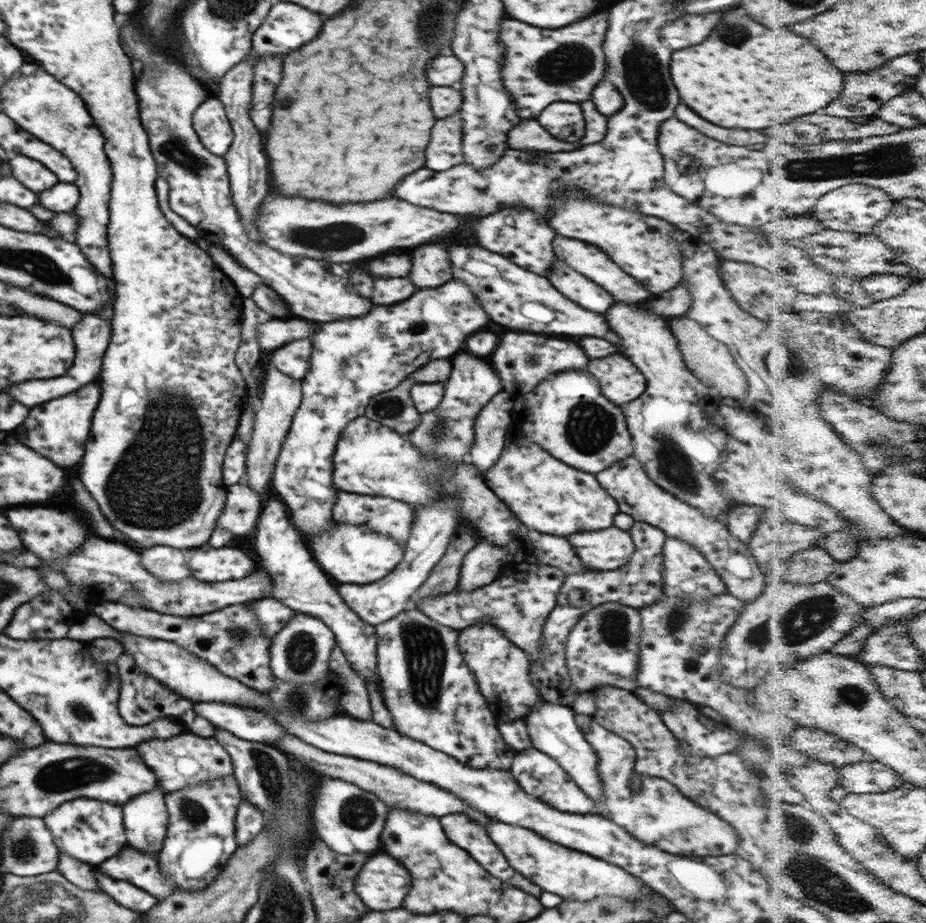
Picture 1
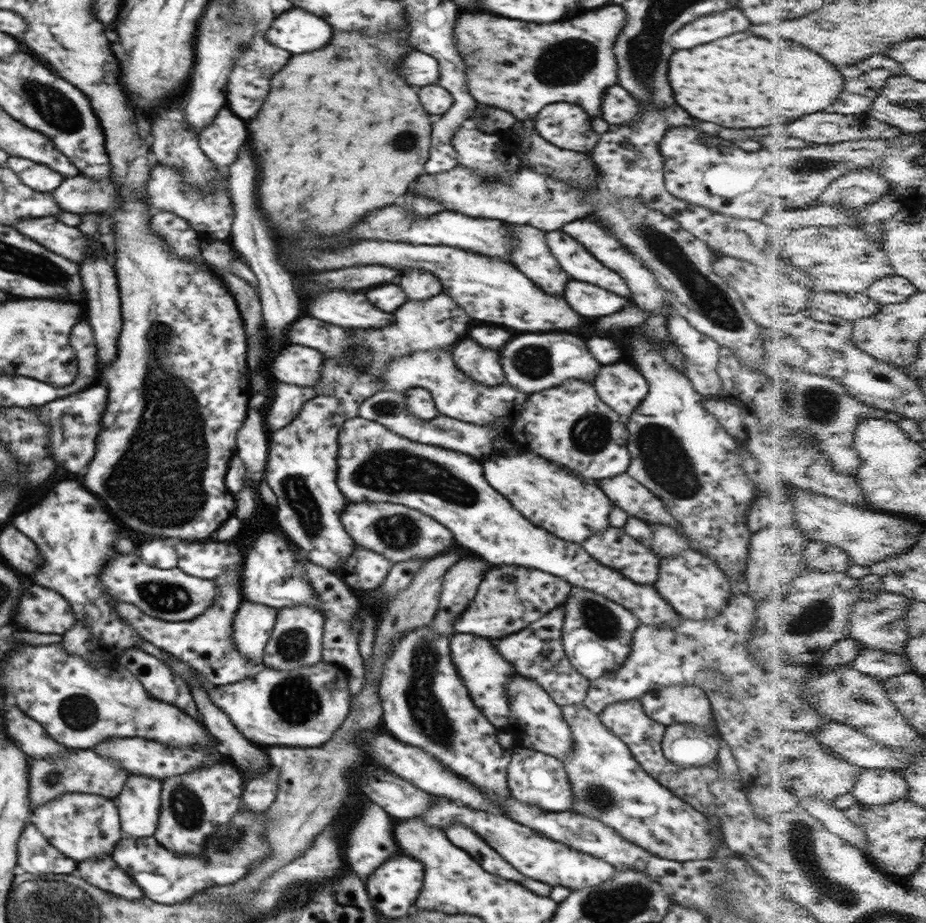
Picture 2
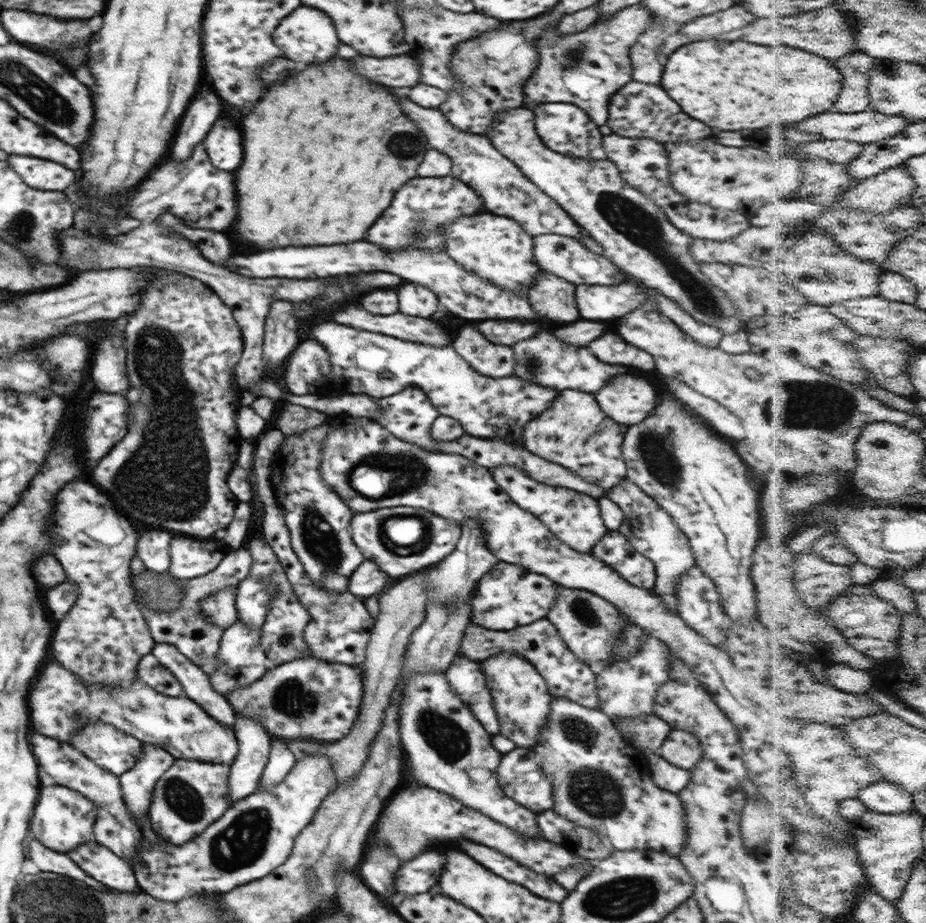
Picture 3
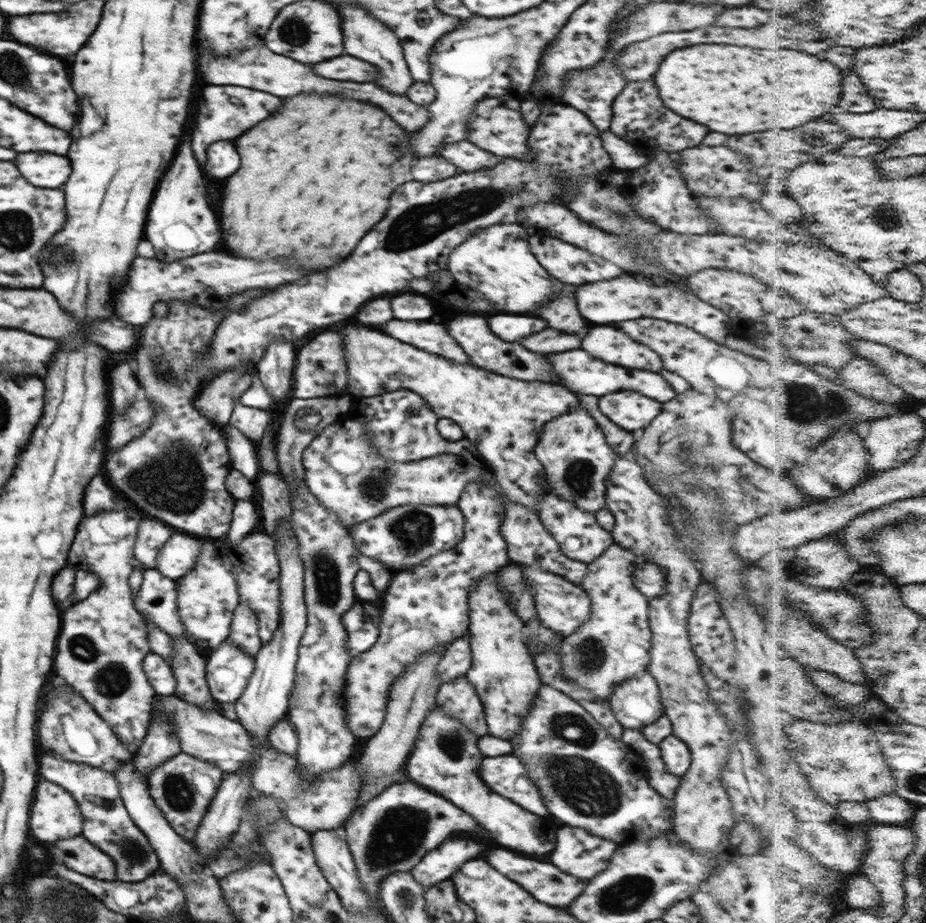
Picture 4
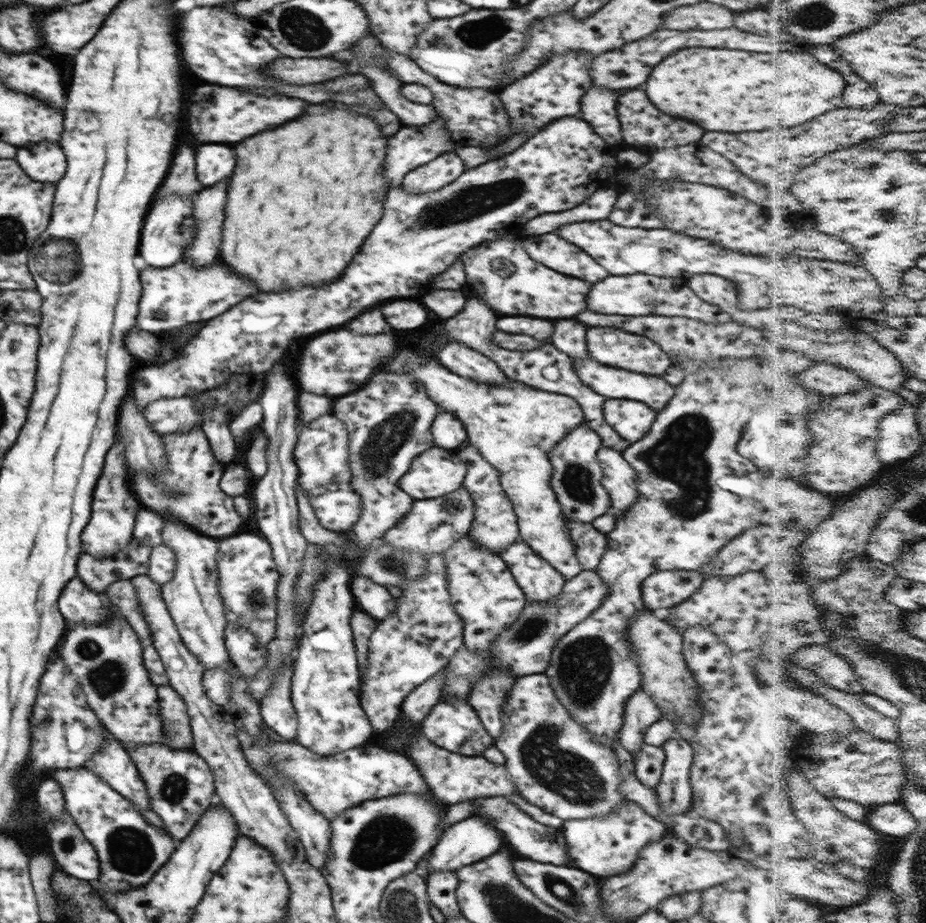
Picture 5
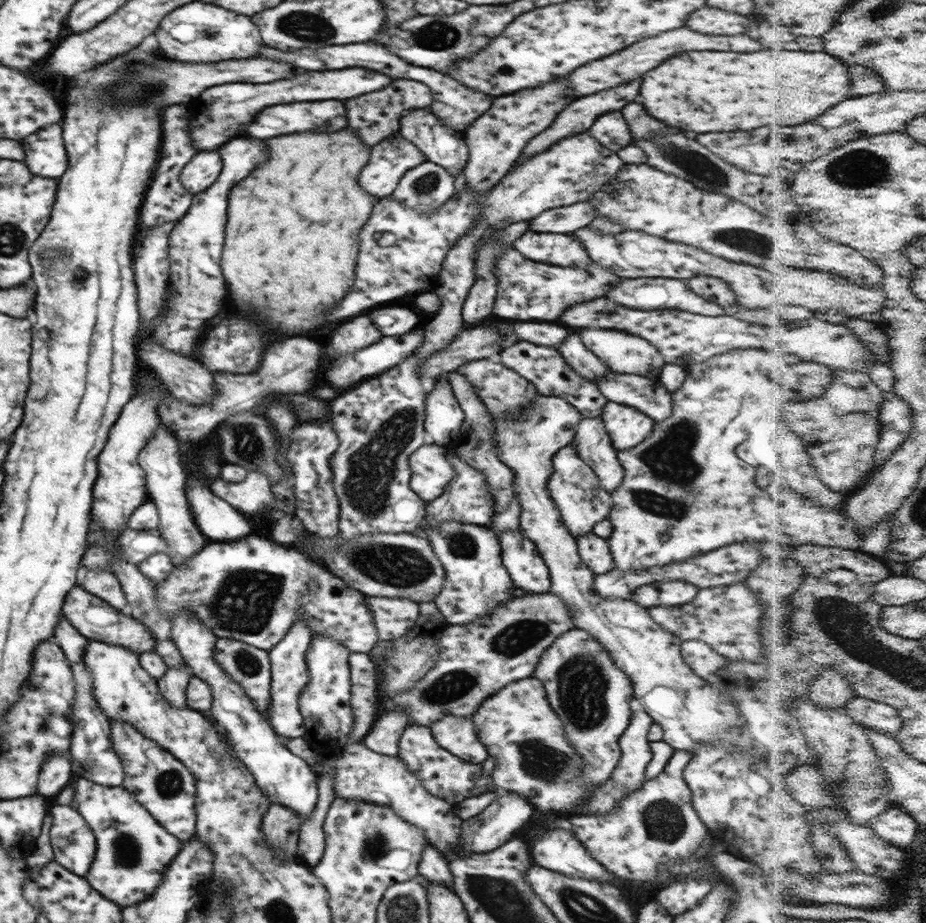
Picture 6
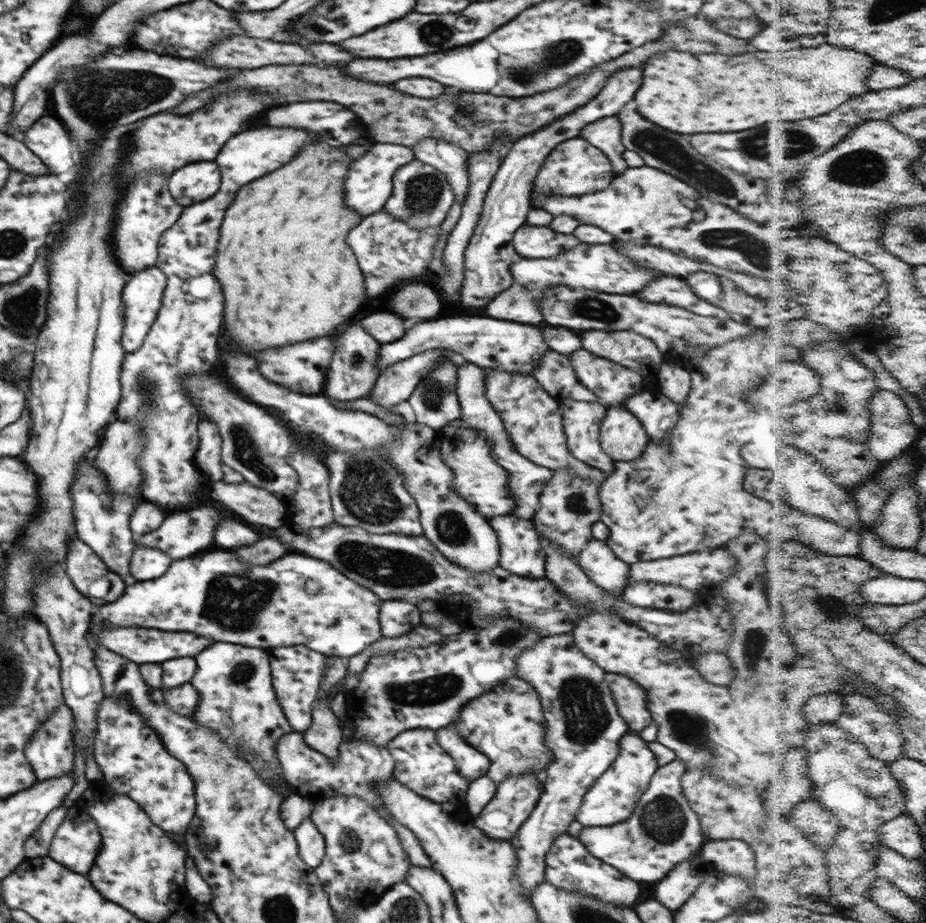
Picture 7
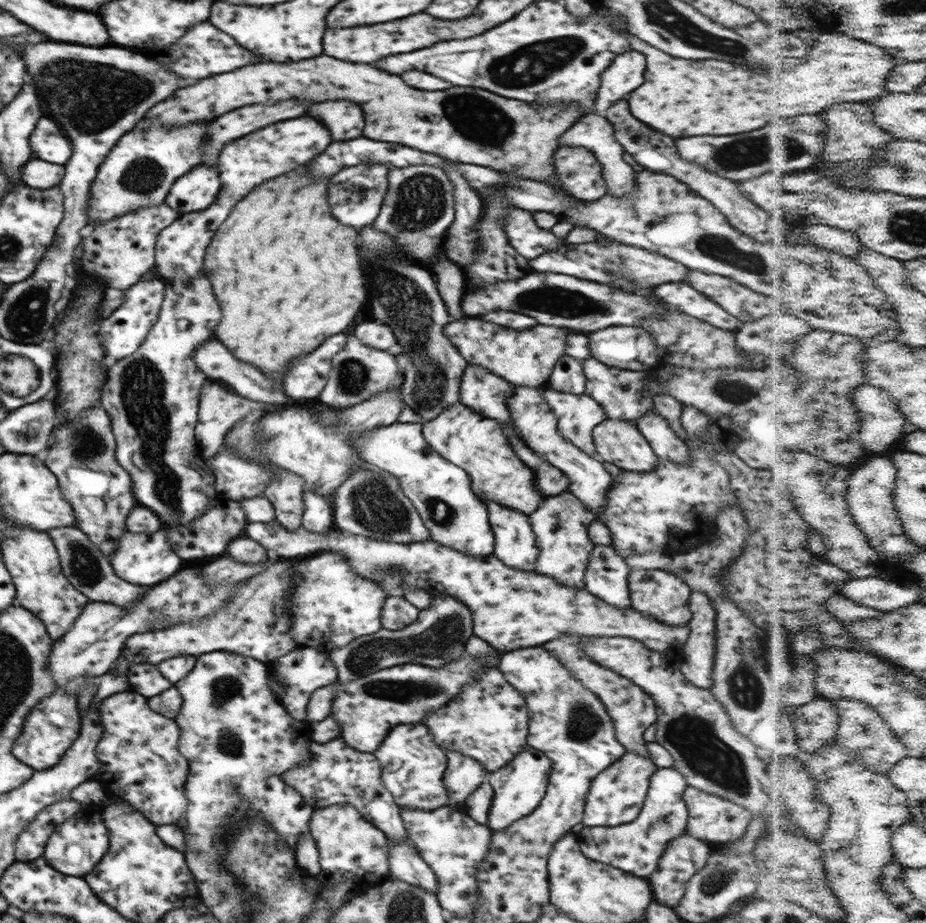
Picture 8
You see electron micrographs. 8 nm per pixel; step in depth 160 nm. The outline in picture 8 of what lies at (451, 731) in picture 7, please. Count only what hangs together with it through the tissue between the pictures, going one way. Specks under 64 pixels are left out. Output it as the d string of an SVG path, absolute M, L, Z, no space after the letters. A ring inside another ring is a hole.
M453 749L446 750L447 767L442 782L448 792L447 806L462 804L488 778L482 763Z

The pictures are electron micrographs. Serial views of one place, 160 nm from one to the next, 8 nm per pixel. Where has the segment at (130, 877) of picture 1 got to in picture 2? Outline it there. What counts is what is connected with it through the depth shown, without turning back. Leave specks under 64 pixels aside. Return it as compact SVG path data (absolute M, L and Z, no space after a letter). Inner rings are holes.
M241 804L237 813L222 827L207 836L199 855L179 855L164 848L154 837L124 838L117 842L111 854L115 863L154 902L167 905L183 903L191 896L214 886L237 883L251 868L256 868L269 854L271 848L265 841L267 811L255 813Z

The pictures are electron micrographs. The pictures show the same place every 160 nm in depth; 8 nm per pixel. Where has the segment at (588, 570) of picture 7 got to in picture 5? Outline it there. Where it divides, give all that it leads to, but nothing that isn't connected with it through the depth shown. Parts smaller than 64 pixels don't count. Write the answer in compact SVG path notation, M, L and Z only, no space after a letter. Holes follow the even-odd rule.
M564 518L566 534L574 544L574 556L583 570L597 570L608 545L607 535L600 533L591 523L584 524Z

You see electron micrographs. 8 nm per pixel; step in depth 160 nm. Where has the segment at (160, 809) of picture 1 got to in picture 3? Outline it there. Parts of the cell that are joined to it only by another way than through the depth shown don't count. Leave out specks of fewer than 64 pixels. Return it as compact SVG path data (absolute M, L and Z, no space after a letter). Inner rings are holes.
M144 743L140 760L119 776L122 798L131 817L142 828L148 818L155 782L172 766L174 756L155 744Z

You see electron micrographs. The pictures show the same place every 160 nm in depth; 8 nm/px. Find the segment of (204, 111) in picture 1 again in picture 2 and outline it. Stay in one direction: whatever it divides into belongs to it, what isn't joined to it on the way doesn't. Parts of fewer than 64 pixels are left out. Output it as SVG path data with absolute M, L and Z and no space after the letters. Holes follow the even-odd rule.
M224 108L198 134L202 152L218 167L226 169L239 155L240 147L248 140L246 122Z

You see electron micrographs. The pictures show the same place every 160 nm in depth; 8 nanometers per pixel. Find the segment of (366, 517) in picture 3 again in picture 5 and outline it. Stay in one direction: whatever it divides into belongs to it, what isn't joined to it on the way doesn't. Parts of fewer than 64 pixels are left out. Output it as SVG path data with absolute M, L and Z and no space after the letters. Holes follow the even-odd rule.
M460 486L449 495L415 501L411 511L406 513L397 526L388 529L381 541L390 544L392 548L398 548L399 551L418 552L427 557L443 554L470 531L474 514L474 499L464 486Z

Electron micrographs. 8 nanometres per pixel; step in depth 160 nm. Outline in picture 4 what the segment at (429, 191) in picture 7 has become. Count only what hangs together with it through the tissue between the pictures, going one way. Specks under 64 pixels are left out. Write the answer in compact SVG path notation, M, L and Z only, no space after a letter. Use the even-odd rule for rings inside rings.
M437 154L419 158L412 165L410 180L418 183L434 183L455 176L459 173L455 164Z

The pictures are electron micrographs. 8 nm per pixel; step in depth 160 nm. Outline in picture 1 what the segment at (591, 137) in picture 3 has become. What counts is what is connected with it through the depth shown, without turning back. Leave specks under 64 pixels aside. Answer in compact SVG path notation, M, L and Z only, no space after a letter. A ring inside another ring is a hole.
M554 102L538 116L538 122L556 140L576 143L584 138L582 112L578 103Z

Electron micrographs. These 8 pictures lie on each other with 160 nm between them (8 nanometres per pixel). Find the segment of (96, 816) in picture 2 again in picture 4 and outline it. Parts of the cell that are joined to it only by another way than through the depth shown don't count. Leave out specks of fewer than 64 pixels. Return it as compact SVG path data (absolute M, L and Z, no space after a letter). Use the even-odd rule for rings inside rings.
M40 780L31 804L29 830L41 842L56 843L80 835L83 816L65 788Z

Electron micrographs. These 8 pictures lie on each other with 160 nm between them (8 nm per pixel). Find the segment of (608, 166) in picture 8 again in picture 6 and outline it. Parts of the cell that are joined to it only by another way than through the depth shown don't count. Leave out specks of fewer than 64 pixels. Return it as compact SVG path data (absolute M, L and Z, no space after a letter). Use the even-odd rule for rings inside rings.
M608 112L604 114L598 122L594 121L594 124L589 128L588 132L590 136L596 138L596 140L605 146L608 150L618 152L625 146L630 144L632 136L630 136L630 128L628 124L624 122L622 114L616 112Z

